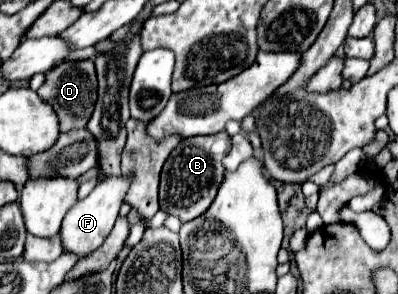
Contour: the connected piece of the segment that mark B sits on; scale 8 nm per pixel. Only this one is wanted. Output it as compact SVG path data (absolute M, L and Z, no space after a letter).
M227 130L217 132L213 136L193 136L193 138L181 140L179 146L169 154L167 162L163 164L161 186L159 186L161 208L167 214L177 216L181 222L189 222L201 216L203 212L207 212L225 176L223 158L231 150L229 146L231 146L231 136L227 134Z

